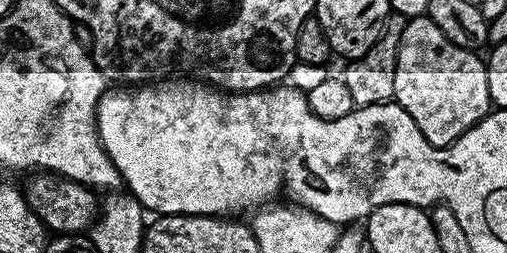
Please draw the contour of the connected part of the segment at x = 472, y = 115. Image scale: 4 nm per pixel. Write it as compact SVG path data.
M427 16L408 19L399 40L393 98L419 124L419 132L431 145L449 146L491 109L486 59L480 53L459 48L459 44L451 44Z

